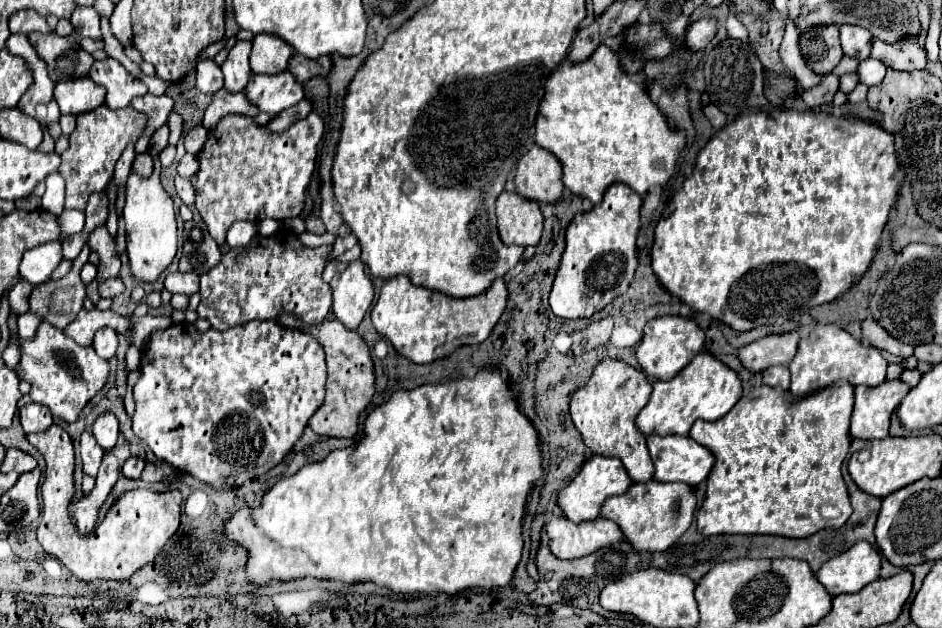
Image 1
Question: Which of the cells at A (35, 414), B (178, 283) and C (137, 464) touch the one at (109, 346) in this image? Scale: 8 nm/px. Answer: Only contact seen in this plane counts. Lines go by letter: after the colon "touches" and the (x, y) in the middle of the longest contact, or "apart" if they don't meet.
A: apart
B: apart
C: apart

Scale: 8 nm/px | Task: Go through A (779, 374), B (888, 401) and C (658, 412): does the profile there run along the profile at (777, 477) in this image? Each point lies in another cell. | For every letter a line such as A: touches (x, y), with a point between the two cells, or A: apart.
A: touches (775, 387)
B: touches (852, 412)
C: touches (714, 420)

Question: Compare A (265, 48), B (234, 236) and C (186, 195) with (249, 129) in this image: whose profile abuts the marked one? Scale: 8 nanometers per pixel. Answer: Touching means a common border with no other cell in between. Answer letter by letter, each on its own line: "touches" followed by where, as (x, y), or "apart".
A: apart
B: touches (235, 222)
C: touches (194, 191)

